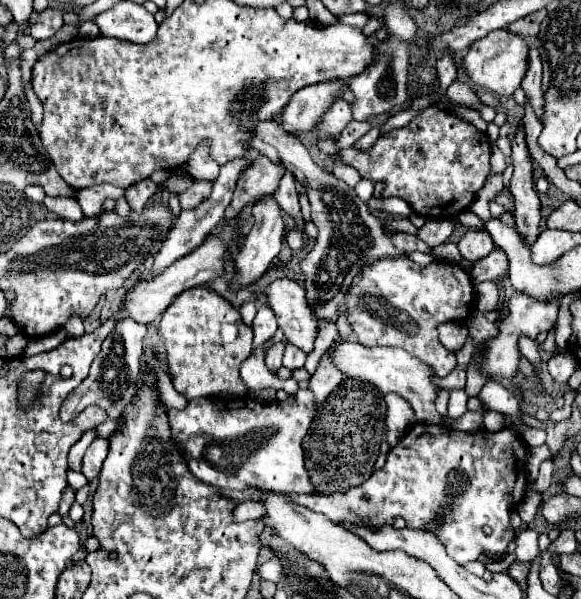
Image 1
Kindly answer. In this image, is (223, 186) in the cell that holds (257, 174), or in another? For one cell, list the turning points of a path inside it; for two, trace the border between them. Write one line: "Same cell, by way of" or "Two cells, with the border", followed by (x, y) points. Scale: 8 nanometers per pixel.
Two cells, with the border (224, 221), (226, 209), (232, 202), (241, 172), (251, 166), (254, 155)

